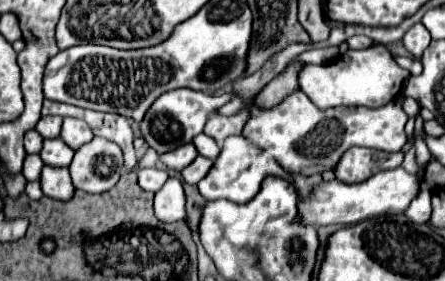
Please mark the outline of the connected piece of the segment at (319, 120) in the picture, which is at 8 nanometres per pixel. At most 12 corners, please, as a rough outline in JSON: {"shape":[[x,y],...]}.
{"shape":[[303,91],[251,107],[243,137],[283,169],[335,169],[407,143],[401,97],[321,111]]}

